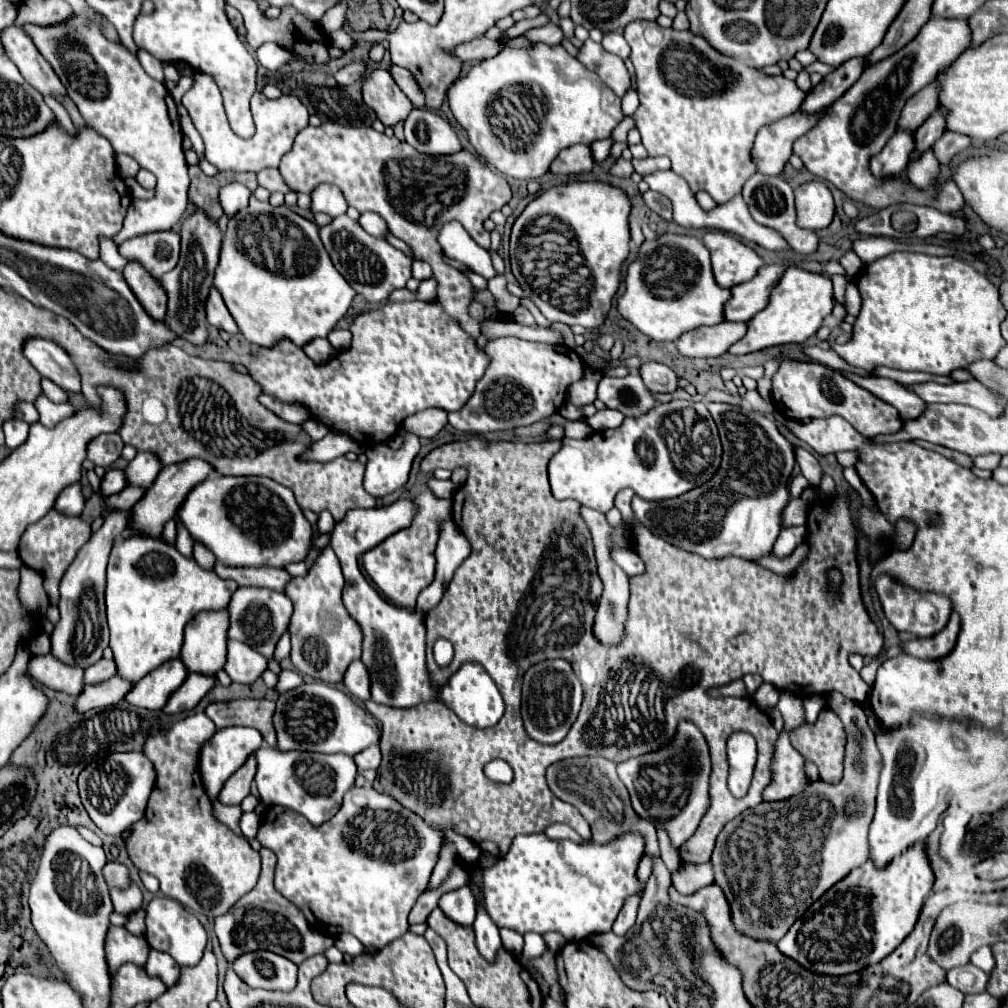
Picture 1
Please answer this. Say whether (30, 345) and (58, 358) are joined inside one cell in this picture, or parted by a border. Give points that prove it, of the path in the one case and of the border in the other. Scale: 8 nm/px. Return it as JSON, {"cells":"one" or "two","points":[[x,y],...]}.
{"cells":"one","points":[[47,346]]}

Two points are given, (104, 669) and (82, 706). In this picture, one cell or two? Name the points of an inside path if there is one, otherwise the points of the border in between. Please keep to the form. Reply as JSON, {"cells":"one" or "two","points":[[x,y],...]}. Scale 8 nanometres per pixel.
{"cells":"two","points":[[84,685],[98,684],[99,682],[107,681],[108,679],[111,679],[114,675],[116,675]]}

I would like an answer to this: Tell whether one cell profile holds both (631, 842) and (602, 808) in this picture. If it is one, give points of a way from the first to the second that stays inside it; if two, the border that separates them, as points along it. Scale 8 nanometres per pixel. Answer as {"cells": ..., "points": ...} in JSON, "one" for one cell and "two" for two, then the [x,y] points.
{"cells":"two","points":[[544,833],[551,840],[569,839],[578,844],[585,844],[585,842],[604,844],[616,838],[619,834],[637,831],[646,840],[644,855]]}

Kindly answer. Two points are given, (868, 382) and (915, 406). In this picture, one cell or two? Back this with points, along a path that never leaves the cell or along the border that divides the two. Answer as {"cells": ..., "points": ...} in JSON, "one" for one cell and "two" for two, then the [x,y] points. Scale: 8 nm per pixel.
{"cells":"one","points":[[893,393]]}

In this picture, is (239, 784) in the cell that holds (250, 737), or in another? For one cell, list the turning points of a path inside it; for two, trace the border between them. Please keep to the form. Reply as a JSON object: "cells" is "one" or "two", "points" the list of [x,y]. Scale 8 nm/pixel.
{"cells":"two","points":[[217,799],[219,792],[228,782],[228,779],[245,764],[249,756],[254,755]]}

